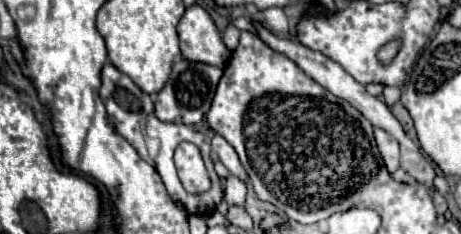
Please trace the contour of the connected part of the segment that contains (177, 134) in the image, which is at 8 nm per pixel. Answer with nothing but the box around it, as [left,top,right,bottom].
[100,63,222,215]

